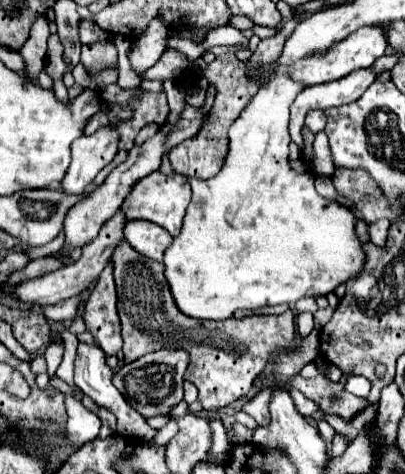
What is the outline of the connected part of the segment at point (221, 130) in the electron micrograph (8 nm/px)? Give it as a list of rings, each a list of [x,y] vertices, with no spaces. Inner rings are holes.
[[[219,55],[211,65],[205,67],[205,71],[203,71],[205,79],[217,89],[215,103],[209,111],[209,121],[203,125],[203,129],[199,129],[197,137],[185,139],[181,145],[171,149],[169,161],[171,161],[173,169],[177,169],[175,173],[209,179],[221,171],[221,165],[225,163],[225,157],[229,151],[227,129],[239,117],[239,113],[245,109],[247,101],[257,93],[257,85],[253,85],[253,81],[245,81],[245,67],[247,67],[247,63],[239,61],[235,55]]]

